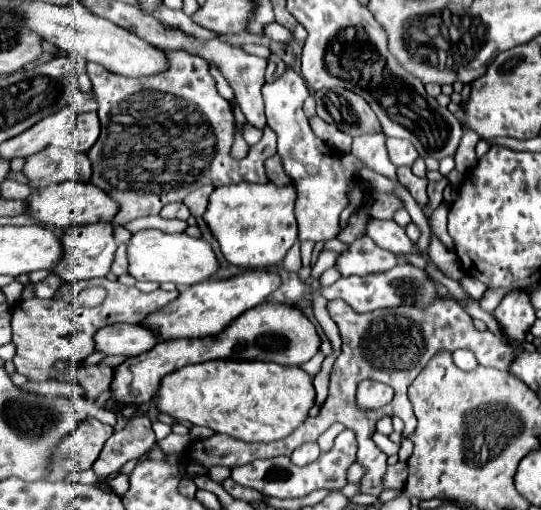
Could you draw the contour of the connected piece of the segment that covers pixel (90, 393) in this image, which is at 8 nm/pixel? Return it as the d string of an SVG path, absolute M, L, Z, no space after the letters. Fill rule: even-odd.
M86 366L86 368L78 368L68 382L80 384L84 388L86 400L96 400L98 394L108 390L110 380L112 380L110 366Z

